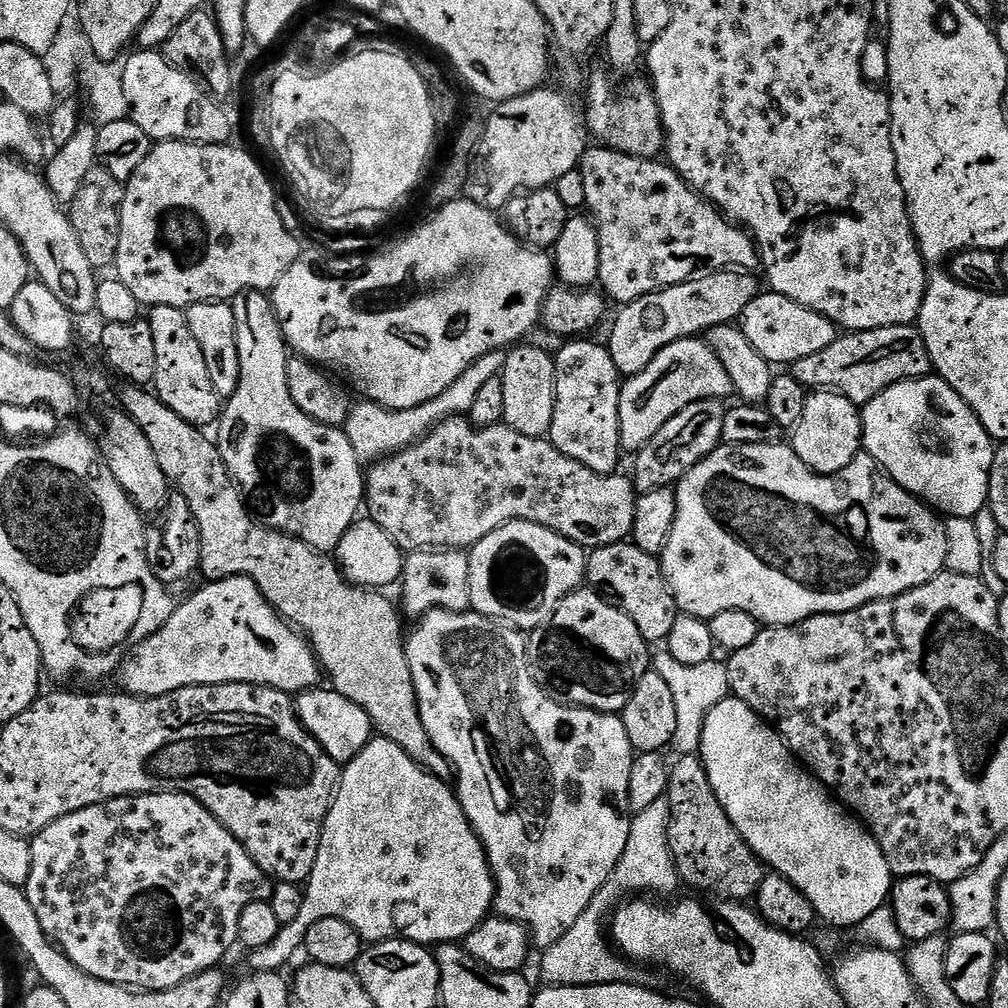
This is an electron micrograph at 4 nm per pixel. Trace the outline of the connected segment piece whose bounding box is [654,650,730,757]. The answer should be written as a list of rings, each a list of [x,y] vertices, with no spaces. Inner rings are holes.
[[[660,650],[660,653],[657,656],[655,653],[654,656],[654,670],[666,681],[666,686],[670,686],[674,710],[678,714],[678,730],[674,730],[671,751],[676,751],[677,757],[695,756],[700,750],[706,714],[710,714],[710,710],[714,710],[718,702],[730,695],[728,665],[723,659],[713,658],[698,666],[682,666],[682,662],[674,662],[667,650]]]

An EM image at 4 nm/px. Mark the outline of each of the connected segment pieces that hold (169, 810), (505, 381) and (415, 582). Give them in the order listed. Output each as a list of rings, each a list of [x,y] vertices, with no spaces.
[[[147,792],[137,796],[123,796],[113,800],[104,800],[100,804],[90,806],[86,810],[78,810],[74,814],[66,814],[66,818],[58,818],[58,822],[50,822],[46,830],[37,836],[31,837],[32,861],[30,862],[30,878],[24,884],[23,890],[26,898],[38,914],[38,922],[42,922],[44,935],[56,945],[60,951],[65,952],[86,974],[98,978],[102,982],[121,984],[129,990],[143,990],[146,992],[161,992],[170,990],[206,970],[217,967],[220,959],[238,944],[238,921],[242,918],[242,910],[252,900],[269,900],[272,896],[274,881],[267,876],[246,854],[242,842],[202,806],[190,794],[185,792]]]
[[[521,343],[513,347],[504,357],[504,366],[499,373],[503,389],[503,405],[505,414],[503,423],[509,424],[518,434],[526,434],[530,438],[547,437],[550,426],[554,422],[554,402],[556,401],[556,357],[543,346]]]
[[[442,548],[439,550],[425,550],[410,552],[404,558],[404,574],[398,581],[400,592],[399,603],[405,617],[419,618],[431,612],[434,608],[449,608],[452,612],[467,612],[472,607],[470,602],[470,562],[468,552],[458,548]]]

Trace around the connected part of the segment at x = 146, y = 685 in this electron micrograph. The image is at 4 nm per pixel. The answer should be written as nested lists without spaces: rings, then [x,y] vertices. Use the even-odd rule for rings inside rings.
[[[231,576],[203,585],[189,600],[180,600],[170,618],[152,636],[127,653],[118,669],[119,687],[130,696],[165,696],[195,684],[257,684],[299,694],[321,683],[320,661],[297,629],[283,620],[245,576]]]

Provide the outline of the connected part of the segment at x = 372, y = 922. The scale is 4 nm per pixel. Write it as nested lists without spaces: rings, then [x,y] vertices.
[[[374,738],[349,764],[343,765],[336,796],[332,800],[332,808],[328,811],[328,817],[322,830],[322,838],[318,846],[318,858],[314,862],[314,870],[304,888],[302,911],[298,913],[298,918],[294,918],[294,922],[281,927],[278,938],[274,938],[274,942],[270,942],[270,946],[257,948],[249,955],[252,956],[248,960],[249,969],[252,972],[280,972],[284,970],[288,964],[288,959],[295,952],[301,951],[306,938],[306,930],[310,930],[310,926],[314,926],[314,922],[322,922],[322,918],[342,918],[342,922],[350,922],[350,926],[360,936],[361,941],[367,942],[369,945],[378,944],[381,940],[409,940],[425,946],[460,942],[465,936],[469,936],[482,921],[488,919],[493,911],[495,898],[496,881],[492,878],[492,867],[488,864],[488,855],[484,853],[484,844],[478,839],[472,828],[472,823],[466,818],[455,791],[445,781],[424,771],[419,764],[414,763],[410,754],[406,754],[406,750],[402,750],[402,746],[394,746],[394,742],[383,738]]]

